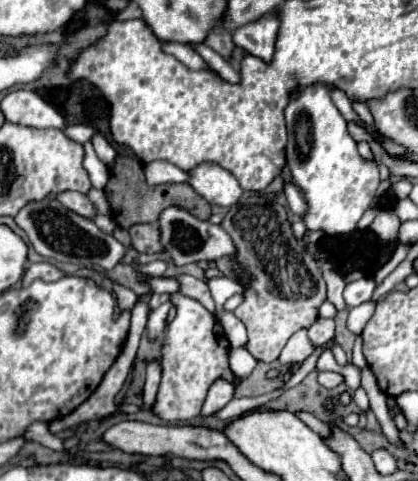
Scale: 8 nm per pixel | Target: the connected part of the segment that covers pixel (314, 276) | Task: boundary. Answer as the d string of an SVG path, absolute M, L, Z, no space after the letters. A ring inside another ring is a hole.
M213 163L199 165L189 173L189 183L210 204L231 205L221 227L231 235L237 247L233 261L243 269L239 281L245 287L243 303L233 313L247 327L245 349L257 361L271 363L279 359L281 349L295 331L309 329L319 319L319 307L327 299L327 285L321 269L293 235L287 209L281 203L267 201L259 195L241 199L242 190L237 179Z

